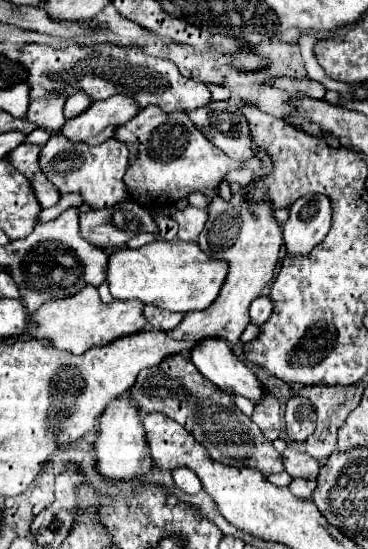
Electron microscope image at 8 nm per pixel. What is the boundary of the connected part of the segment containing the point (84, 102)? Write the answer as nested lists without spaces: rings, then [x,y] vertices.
[[[77,92],[75,96],[69,96],[65,102],[65,118],[75,118],[83,114],[91,104],[93,104],[91,96],[87,96],[85,92]]]

